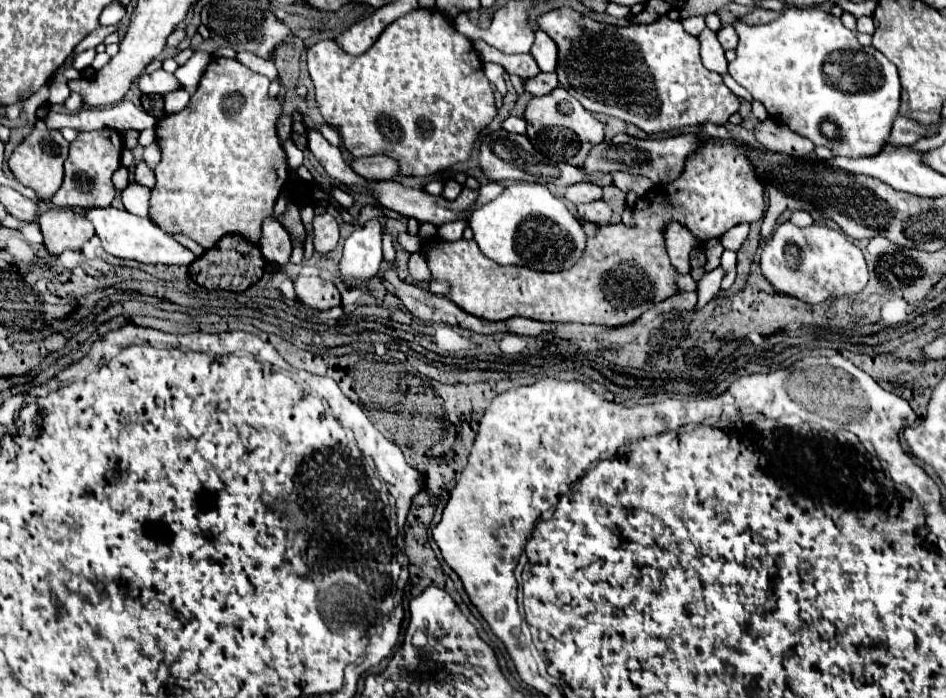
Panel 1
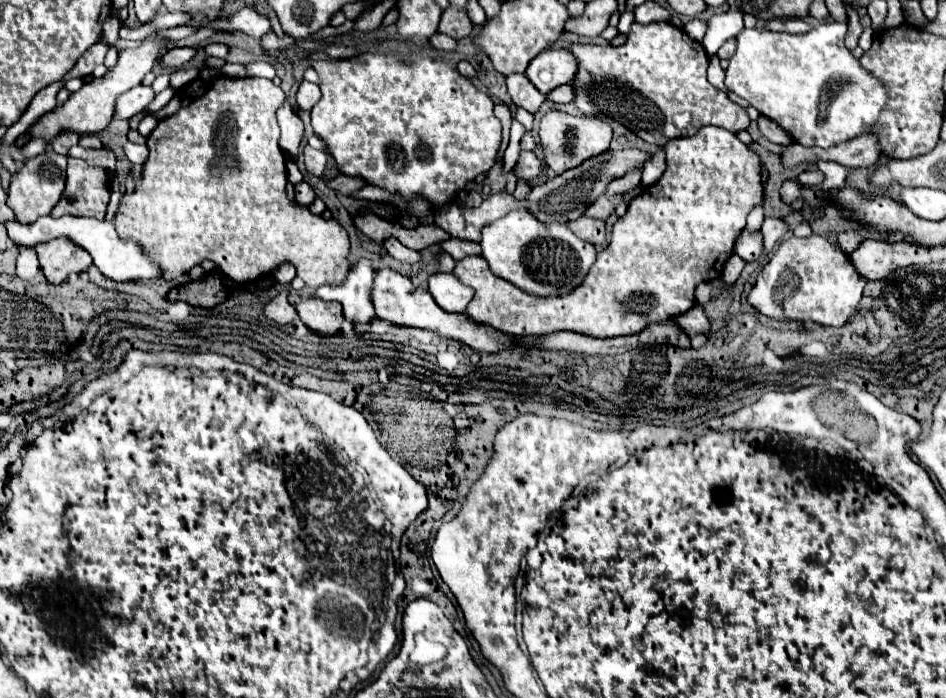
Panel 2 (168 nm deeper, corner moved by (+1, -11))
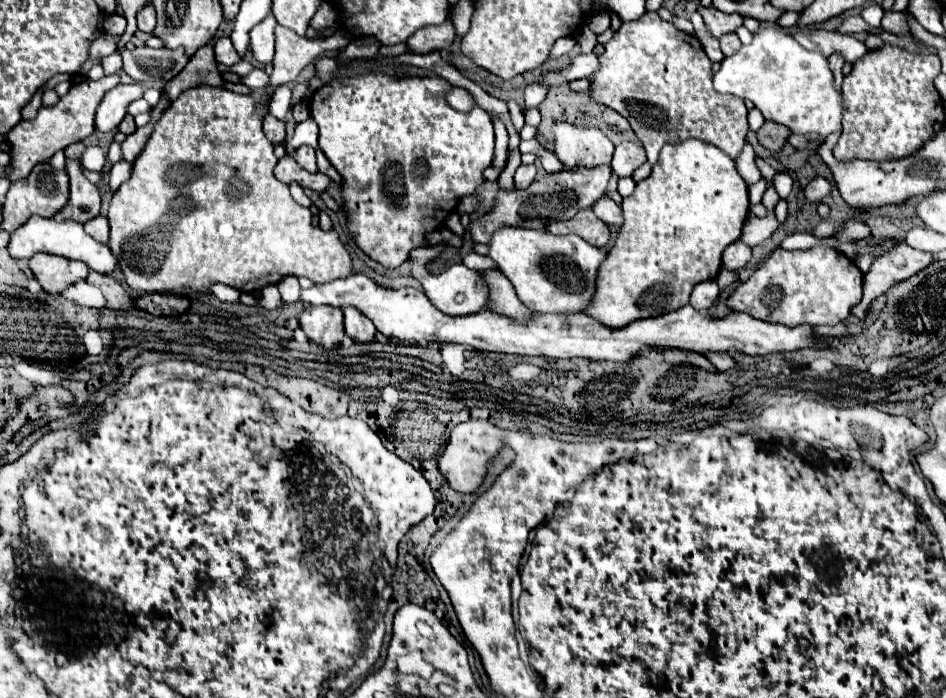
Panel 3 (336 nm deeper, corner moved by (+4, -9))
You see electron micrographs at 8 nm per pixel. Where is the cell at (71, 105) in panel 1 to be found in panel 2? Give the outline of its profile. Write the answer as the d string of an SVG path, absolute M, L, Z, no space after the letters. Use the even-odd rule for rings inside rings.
M61 132L61 134L51 142L51 146L53 146L53 150L55 150L57 154L67 156L69 148L71 148L71 146L75 146L75 144L77 144L77 140L79 140L79 136L77 136L75 132Z

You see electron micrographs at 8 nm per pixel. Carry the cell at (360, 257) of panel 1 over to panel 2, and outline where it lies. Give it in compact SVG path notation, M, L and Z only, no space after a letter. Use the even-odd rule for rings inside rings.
M359 260L343 286L321 286L315 290L315 298L335 300L343 306L343 314L353 324L367 324L375 320L375 310L371 308L371 280L375 272L369 260Z

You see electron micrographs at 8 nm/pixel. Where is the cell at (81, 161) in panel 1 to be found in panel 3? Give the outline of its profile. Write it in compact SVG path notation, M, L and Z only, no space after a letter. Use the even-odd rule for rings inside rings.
M66 160L66 172L70 176L70 198L68 204L58 214L54 214L54 218L70 218L84 224L100 214L100 190L82 174L82 166L76 160Z

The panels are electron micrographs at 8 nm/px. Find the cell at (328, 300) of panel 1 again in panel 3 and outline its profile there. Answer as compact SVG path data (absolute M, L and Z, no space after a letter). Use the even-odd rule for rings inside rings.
M306 306L298 316L298 322L306 336L324 348L334 348L344 338L342 310L336 310L334 306Z

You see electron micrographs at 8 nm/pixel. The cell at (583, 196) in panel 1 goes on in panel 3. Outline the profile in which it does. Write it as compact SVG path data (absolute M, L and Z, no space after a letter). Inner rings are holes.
M608 196L600 198L600 202L596 202L596 206L592 206L592 210L602 222L606 222L610 226L622 224L622 208L614 200L610 200Z

